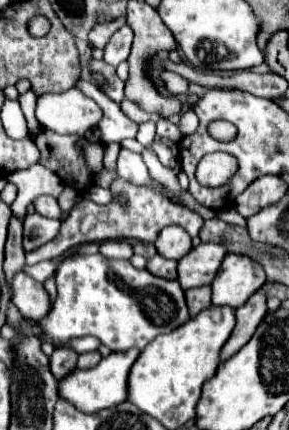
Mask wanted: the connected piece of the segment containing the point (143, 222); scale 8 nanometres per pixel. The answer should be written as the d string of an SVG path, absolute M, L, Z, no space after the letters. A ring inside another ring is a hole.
M118 178L112 184L114 196L116 196L118 190L126 192L128 208L120 206L116 200L112 200L106 206L98 206L98 204L86 200L86 198L80 200L70 210L70 216L62 222L60 234L54 240L50 240L48 244L44 244L42 248L38 248L34 252L28 252L26 254L26 264L38 264L42 260L58 260L70 248L74 248L78 244L86 244L86 242L104 242L104 240L114 240L114 238L134 238L134 240L140 240L140 242L154 242L158 232L164 226L170 226L170 224L180 224L192 238L196 238L202 224L204 224L204 220L196 212L192 212L192 210L188 210L180 204L174 204L172 200L168 200L166 196L156 192L152 186L136 186L136 184L130 184L122 178ZM84 222L88 222L88 230L84 226Z

